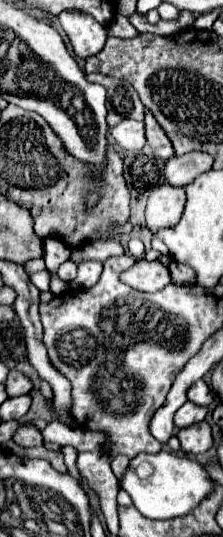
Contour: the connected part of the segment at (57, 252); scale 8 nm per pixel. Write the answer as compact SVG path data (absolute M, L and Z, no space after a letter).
M46 239L44 241L44 261L50 273L56 273L58 267L70 259L70 247L66 247L60 239Z

